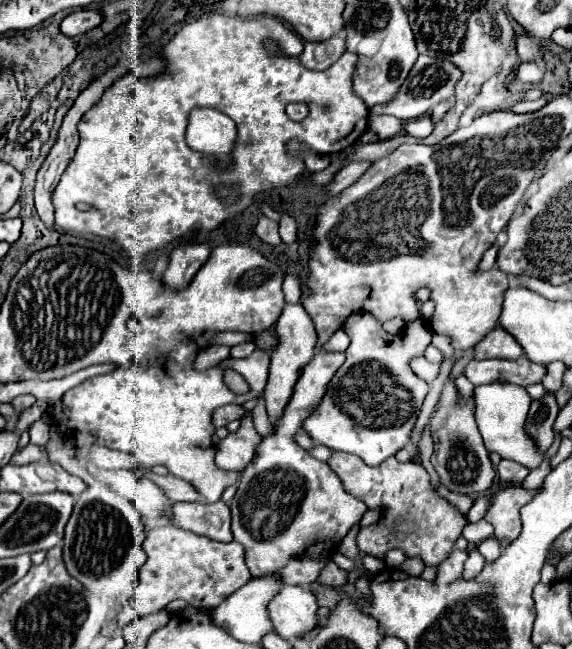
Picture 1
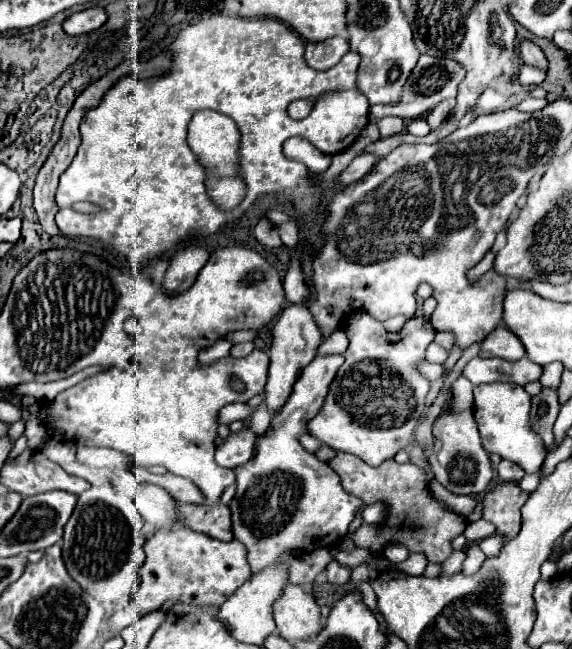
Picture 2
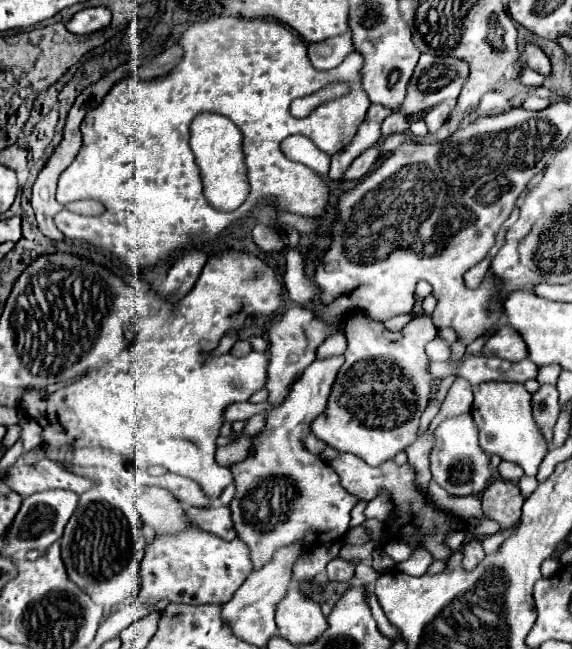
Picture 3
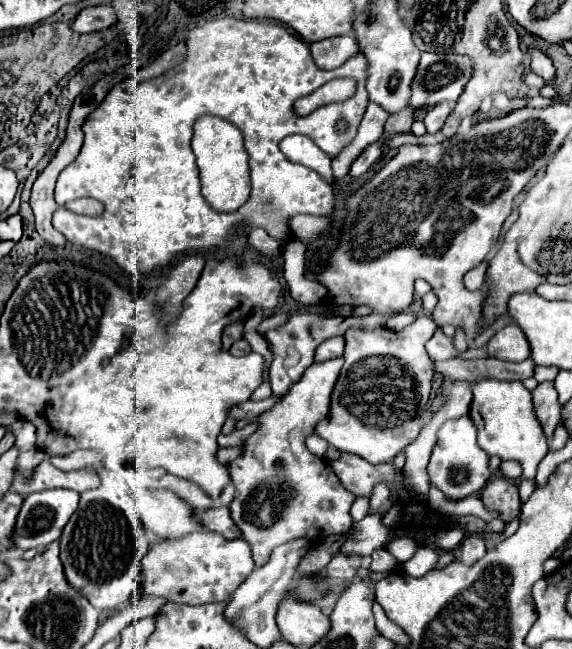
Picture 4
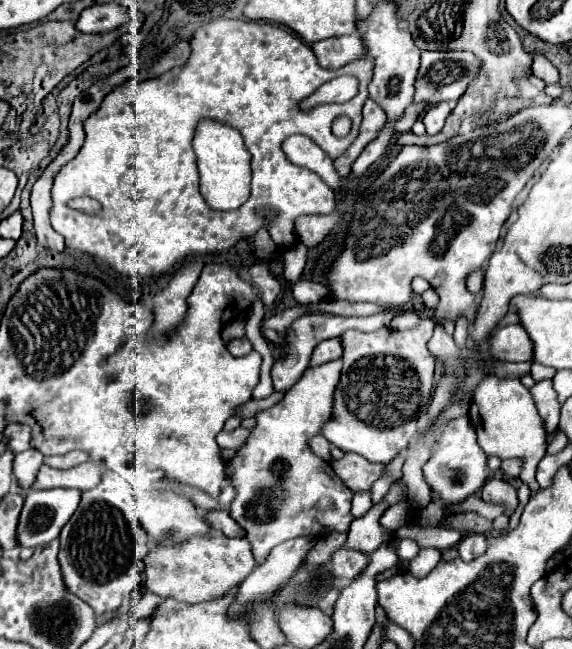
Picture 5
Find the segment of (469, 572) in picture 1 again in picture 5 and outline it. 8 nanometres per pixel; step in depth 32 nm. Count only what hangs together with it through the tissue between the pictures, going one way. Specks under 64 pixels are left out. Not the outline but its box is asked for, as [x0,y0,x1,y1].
[458,534,488,562]

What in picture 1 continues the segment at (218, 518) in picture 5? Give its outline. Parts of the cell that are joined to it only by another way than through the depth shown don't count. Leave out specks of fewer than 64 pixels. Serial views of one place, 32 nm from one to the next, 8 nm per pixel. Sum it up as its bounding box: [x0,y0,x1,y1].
[172,500,232,542]

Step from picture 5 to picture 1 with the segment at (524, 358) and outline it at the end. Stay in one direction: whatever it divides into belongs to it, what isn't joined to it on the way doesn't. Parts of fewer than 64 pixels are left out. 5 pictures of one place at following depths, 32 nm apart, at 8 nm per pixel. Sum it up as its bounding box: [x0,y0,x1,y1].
[476,326,524,360]

